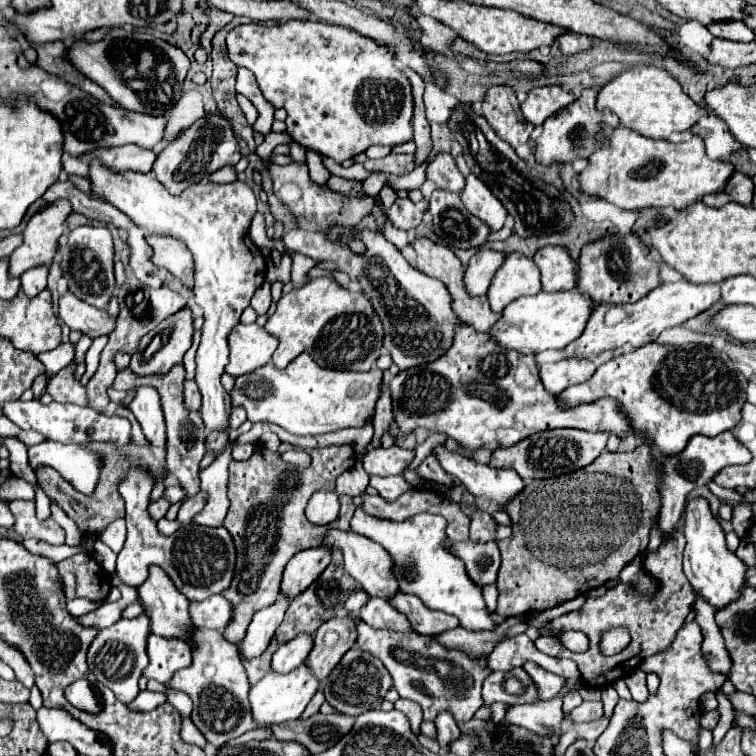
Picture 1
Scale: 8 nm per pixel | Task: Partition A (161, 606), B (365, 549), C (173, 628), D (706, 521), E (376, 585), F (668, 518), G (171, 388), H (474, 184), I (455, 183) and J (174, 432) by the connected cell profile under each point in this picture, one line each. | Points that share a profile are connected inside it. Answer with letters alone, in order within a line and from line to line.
A C
B E
D
F
G J
H
I

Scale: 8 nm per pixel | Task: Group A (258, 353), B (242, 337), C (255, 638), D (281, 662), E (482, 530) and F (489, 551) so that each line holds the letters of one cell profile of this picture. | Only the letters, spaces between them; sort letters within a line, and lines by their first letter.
A B
C
D
E
F

